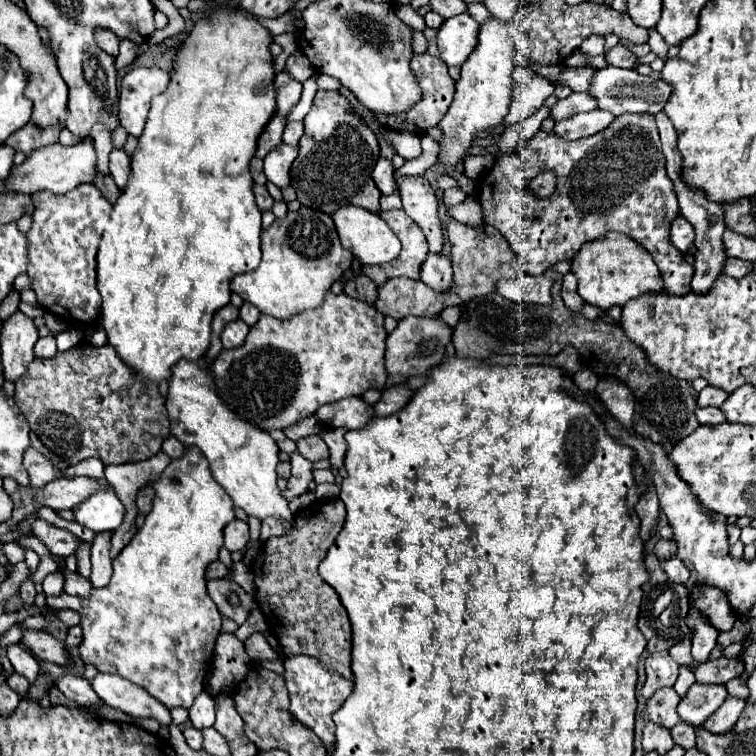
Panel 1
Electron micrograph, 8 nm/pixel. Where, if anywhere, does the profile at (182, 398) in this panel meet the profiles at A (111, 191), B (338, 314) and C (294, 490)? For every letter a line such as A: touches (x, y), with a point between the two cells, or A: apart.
A: apart
B: touches (230, 409)
C: touches (283, 496)

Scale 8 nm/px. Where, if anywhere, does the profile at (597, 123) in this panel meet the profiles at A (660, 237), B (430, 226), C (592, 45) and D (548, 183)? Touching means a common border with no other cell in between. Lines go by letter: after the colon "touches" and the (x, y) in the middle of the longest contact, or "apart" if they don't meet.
A: touches (585, 136)
B: apart
C: apart
D: apart

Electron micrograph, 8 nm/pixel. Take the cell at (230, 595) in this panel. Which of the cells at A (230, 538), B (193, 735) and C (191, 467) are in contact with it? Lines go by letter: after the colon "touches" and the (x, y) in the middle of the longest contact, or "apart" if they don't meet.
A: apart
B: apart
C: touches (213, 600)

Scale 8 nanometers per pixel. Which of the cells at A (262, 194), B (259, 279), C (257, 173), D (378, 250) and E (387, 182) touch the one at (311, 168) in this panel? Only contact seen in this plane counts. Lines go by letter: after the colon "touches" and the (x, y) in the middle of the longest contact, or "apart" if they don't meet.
A: apart
B: touches (317, 209)
C: apart
D: touches (356, 206)
E: touches (373, 178)

